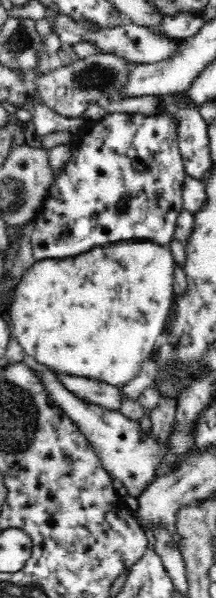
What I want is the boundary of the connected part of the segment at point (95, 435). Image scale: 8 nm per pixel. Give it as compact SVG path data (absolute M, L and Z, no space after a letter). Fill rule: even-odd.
M30 361L35 368L35 376L39 377L40 384L43 385L49 400L78 426L92 445L98 451L98 457L102 459L103 466L107 468L114 479L120 480L131 496L136 498L149 486L153 480L157 479L157 464L163 460L166 452L166 444L159 445L153 436L145 435L141 425L128 419L120 411L103 408L97 404L91 404L78 395L73 394L62 383L61 378L53 370L43 370L39 364Z

